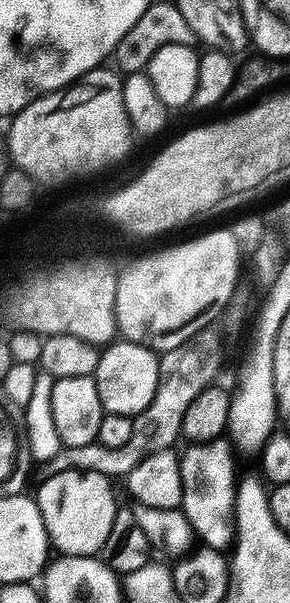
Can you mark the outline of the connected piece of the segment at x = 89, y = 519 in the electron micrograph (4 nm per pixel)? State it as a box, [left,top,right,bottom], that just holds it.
[34,471,118,556]

